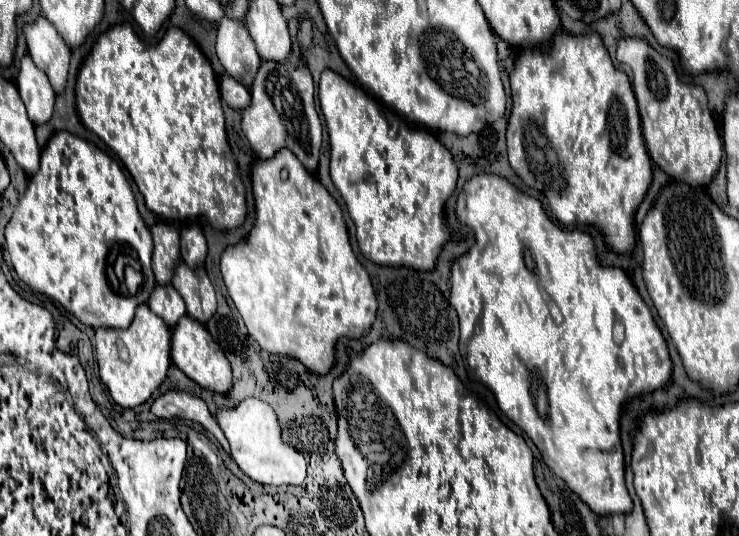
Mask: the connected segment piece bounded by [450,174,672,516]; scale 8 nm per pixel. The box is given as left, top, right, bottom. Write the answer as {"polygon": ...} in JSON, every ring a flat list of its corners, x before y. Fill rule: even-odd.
{"polygon":[[478,174,474,178,470,178,464,184,464,190,458,196,458,206,456,206,456,214,458,218,462,218,464,224,472,226,476,232,476,246,472,252,464,254,454,266,452,266,452,274,450,274,450,302,454,304,456,312,458,312,458,320,460,320,460,354,464,356,464,360,468,362,468,366,472,368,474,376,492,390,498,408,516,424,520,426,530,440,536,444,536,448,542,454,542,460,548,464,548,468,552,470,554,476,560,476,568,488,580,498,584,500,598,516,610,516,610,514,630,514,632,512,632,500,630,494,626,490,624,484,624,456,622,456,622,446,620,446,620,482,618,482,618,474,614,476,610,470,610,462,614,458,614,452,618,448,618,438,620,438,620,406,624,404,624,400,630,400,642,392,654,392,660,390,668,384,670,374,672,374,672,360,668,354,668,346,666,340,660,332,660,328,654,324,654,318,646,306,646,302,640,298,636,286,632,284,632,280,620,270,620,268,610,268,610,266,600,266,598,260,594,258,594,244,592,238,580,230,564,230,560,226,556,226,542,210,540,200,522,194,520,190,516,190,506,178,496,176,496,174],[548,300,552,300,558,308,560,316,552,316,550,314,550,306],[530,370,538,370,540,372,540,380,546,386,546,394,550,400,550,416,542,418,536,412,534,406,534,398,530,392]]}

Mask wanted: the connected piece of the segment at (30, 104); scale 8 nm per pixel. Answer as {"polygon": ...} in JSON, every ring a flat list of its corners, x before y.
{"polygon":[[28,54,22,58,16,86,18,86,18,92,24,100,24,104,26,104,28,118,34,124,48,122,52,116,56,94,50,86,48,76,44,76,44,72,40,72,36,68,36,64,32,64,32,58]]}

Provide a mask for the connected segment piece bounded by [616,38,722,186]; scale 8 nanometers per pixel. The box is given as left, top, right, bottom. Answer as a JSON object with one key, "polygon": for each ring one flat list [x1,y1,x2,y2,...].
{"polygon":[[622,38,618,42,616,60,628,64,632,70,632,90,638,100,642,136,650,158,668,176,680,182,708,186,720,166,722,140,708,110,704,90,696,84,684,84,678,80,674,64,666,56,658,54,646,40]]}

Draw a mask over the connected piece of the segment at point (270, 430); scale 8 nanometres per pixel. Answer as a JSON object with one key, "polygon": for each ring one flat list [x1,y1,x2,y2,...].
{"polygon":[[246,398,236,408,222,408,218,412,218,424,224,436,228,438,232,458,248,478,272,486,288,486,304,482,306,478,304,454,282,442,280,424,270,404,258,398]]}

